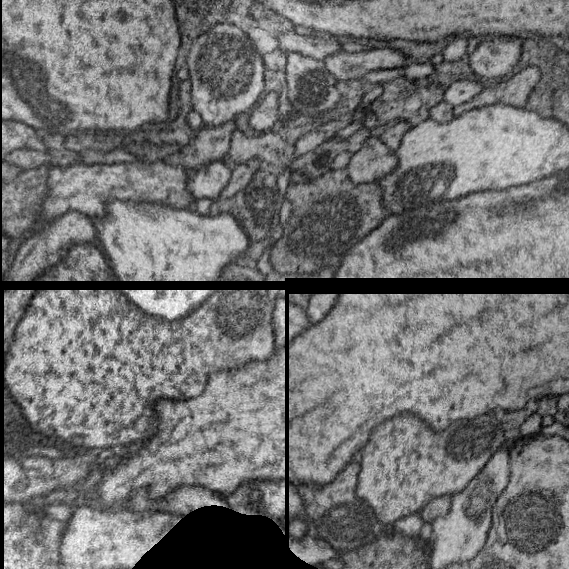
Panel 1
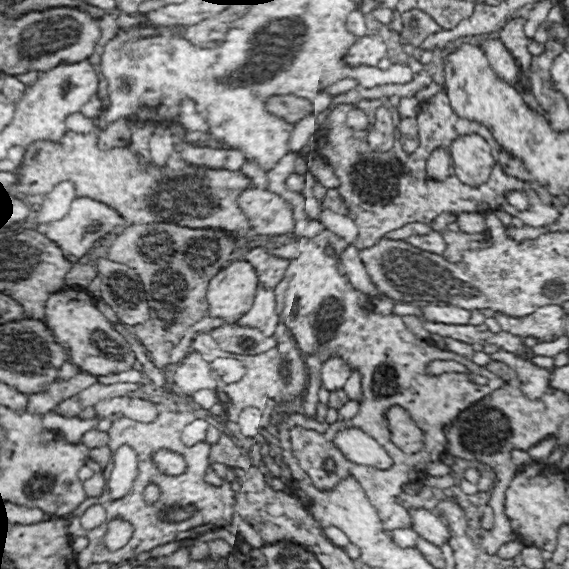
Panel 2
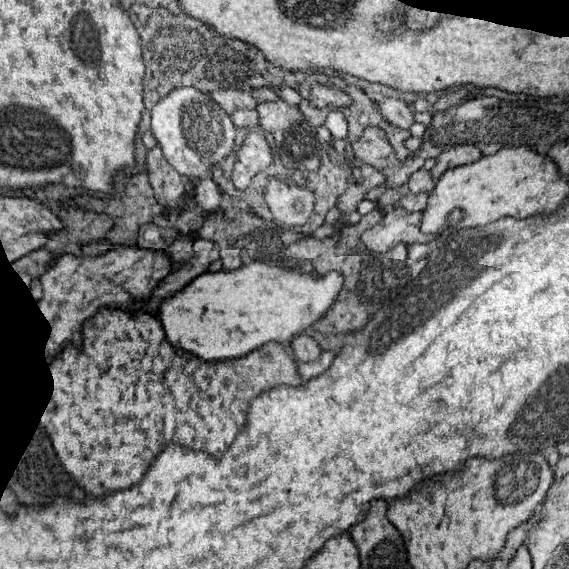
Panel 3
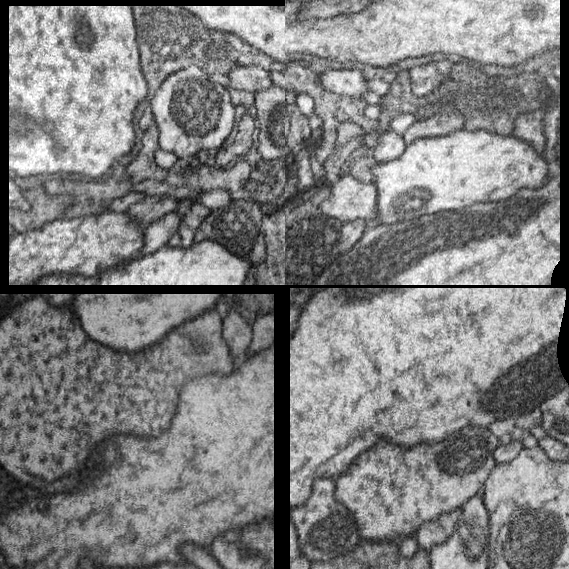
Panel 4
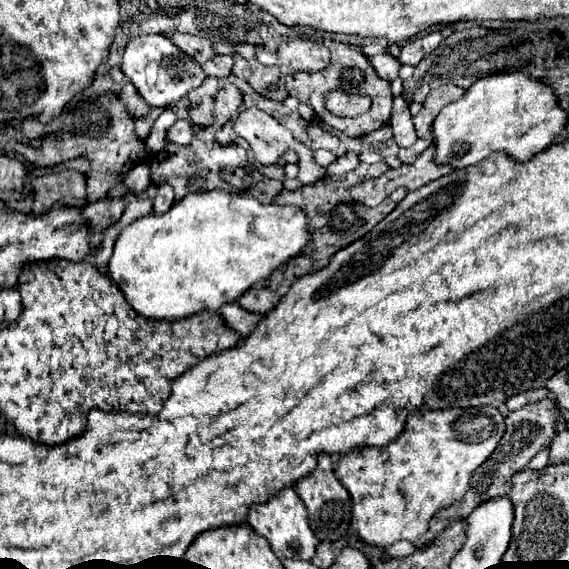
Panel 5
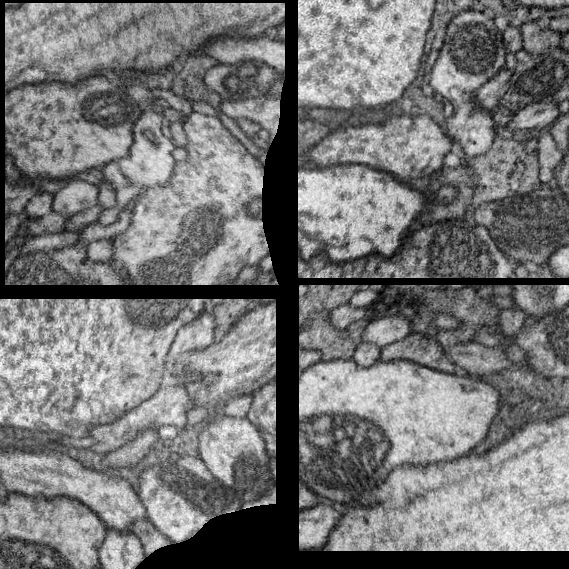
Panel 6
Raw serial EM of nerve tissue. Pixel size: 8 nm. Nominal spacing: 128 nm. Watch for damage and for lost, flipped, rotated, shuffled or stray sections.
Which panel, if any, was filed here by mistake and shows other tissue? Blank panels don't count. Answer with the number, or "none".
2

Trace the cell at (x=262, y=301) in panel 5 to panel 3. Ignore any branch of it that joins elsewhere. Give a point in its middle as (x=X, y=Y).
(x=306, y=348)

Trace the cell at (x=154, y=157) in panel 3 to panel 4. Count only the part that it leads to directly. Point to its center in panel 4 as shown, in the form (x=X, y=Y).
(x=144, y=167)

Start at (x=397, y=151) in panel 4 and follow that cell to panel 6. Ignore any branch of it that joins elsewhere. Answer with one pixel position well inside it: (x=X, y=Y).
(x=368, y=355)

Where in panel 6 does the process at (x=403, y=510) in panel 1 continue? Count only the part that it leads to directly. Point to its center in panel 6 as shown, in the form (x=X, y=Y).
(x=56, y=129)

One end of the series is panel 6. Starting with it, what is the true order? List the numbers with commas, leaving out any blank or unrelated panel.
6, 1, 4, 3, 5

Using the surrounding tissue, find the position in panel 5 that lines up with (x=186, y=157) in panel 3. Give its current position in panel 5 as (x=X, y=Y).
(x=156, y=95)

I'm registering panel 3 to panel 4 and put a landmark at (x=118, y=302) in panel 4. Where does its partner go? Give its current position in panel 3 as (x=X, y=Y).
(x=186, y=314)

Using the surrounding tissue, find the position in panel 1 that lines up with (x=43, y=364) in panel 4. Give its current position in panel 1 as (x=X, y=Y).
(x=90, y=320)

